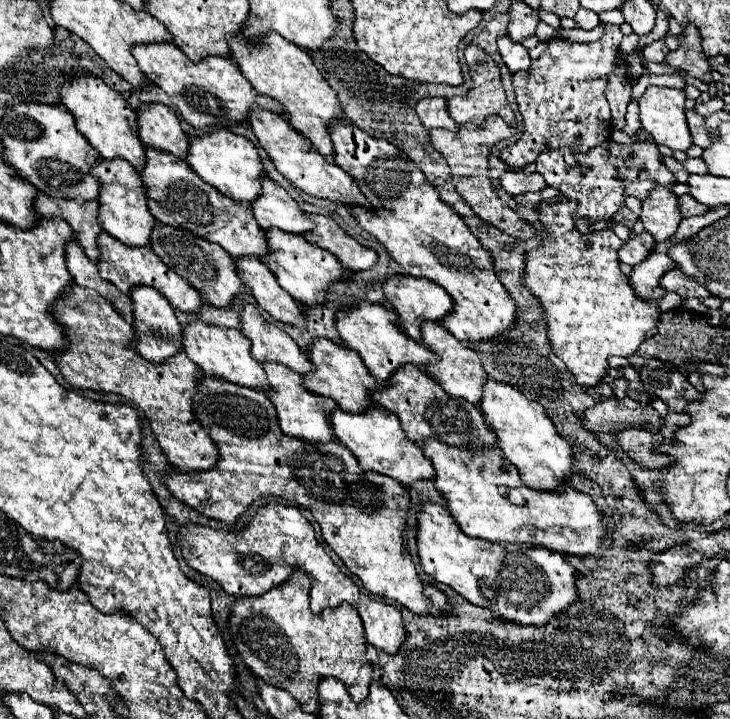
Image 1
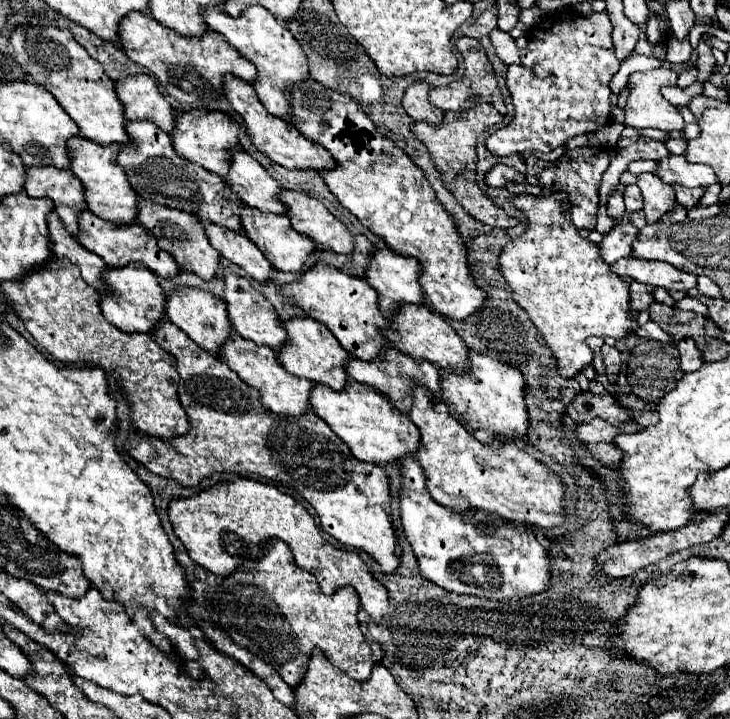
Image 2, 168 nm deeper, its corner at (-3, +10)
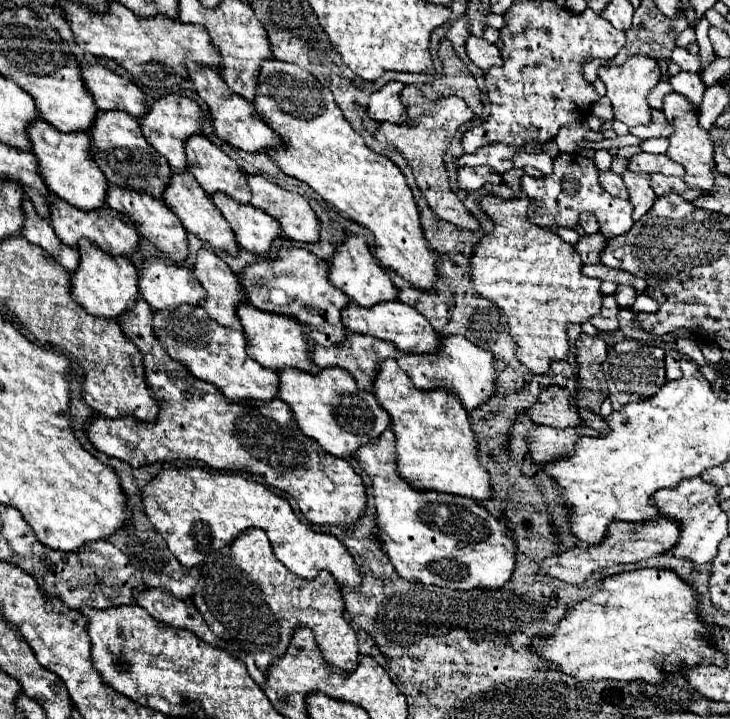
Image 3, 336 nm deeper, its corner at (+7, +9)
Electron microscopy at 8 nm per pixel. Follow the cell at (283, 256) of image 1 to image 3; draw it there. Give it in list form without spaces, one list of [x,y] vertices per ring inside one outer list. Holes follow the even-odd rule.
[[[221,192],[213,194],[211,202],[225,216],[225,220],[229,222],[229,226],[235,232],[235,238],[243,250],[265,256],[271,248],[271,242],[275,238],[279,238],[281,228],[263,210],[257,210],[251,204],[239,204]]]

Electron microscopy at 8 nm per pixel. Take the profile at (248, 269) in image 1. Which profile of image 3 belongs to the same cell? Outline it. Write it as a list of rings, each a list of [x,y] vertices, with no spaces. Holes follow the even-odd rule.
[[[175,172],[175,174],[171,174],[171,180],[169,180],[167,188],[163,190],[163,196],[161,198],[179,216],[179,220],[185,226],[187,232],[195,234],[197,238],[201,238],[203,242],[207,242],[211,248],[237,254],[239,246],[237,246],[237,240],[235,240],[233,230],[227,226],[227,222],[221,216],[221,212],[213,206],[209,194],[205,194],[205,190],[201,190],[201,186],[193,178],[193,174],[189,174],[189,172],[181,172],[181,174]]]

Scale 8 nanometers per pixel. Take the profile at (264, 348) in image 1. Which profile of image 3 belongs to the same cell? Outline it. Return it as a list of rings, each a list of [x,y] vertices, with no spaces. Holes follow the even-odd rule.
[[[205,246],[197,252],[193,272],[205,288],[205,298],[199,304],[219,324],[241,330],[235,306],[237,302],[247,302],[247,298],[233,270],[211,248]]]

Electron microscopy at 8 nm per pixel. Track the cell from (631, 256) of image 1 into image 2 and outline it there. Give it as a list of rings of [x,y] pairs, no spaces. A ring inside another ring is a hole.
[[[633,223],[615,225],[605,239],[601,241],[601,257],[611,265],[623,257],[631,257],[633,241],[637,239],[639,229]]]

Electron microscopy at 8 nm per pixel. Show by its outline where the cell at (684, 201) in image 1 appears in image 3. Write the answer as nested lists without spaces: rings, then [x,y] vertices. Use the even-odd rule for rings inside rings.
[[[651,174],[651,188],[657,196],[665,196],[665,194],[679,194],[685,200],[697,198],[701,194],[701,190],[689,190],[685,186],[685,182],[681,182],[681,178],[673,178],[673,176],[663,176],[663,174]]]

